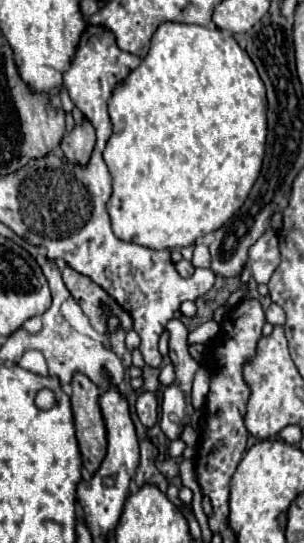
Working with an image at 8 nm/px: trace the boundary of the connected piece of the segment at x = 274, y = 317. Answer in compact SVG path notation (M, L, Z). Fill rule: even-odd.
M271 303L267 309L265 309L265 317L271 325L283 325L285 323L285 311L277 305L277 303Z

